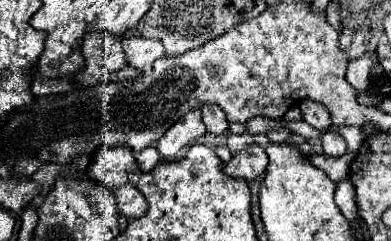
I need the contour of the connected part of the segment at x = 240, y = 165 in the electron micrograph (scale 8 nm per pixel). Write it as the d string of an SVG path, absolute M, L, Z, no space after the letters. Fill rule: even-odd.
M253 143L249 147L245 147L243 151L235 153L231 157L231 161L225 163L223 171L231 177L241 177L241 179L253 181L263 175L263 171L267 169L267 163L269 163L269 159L267 159L267 153L263 151L263 147Z

